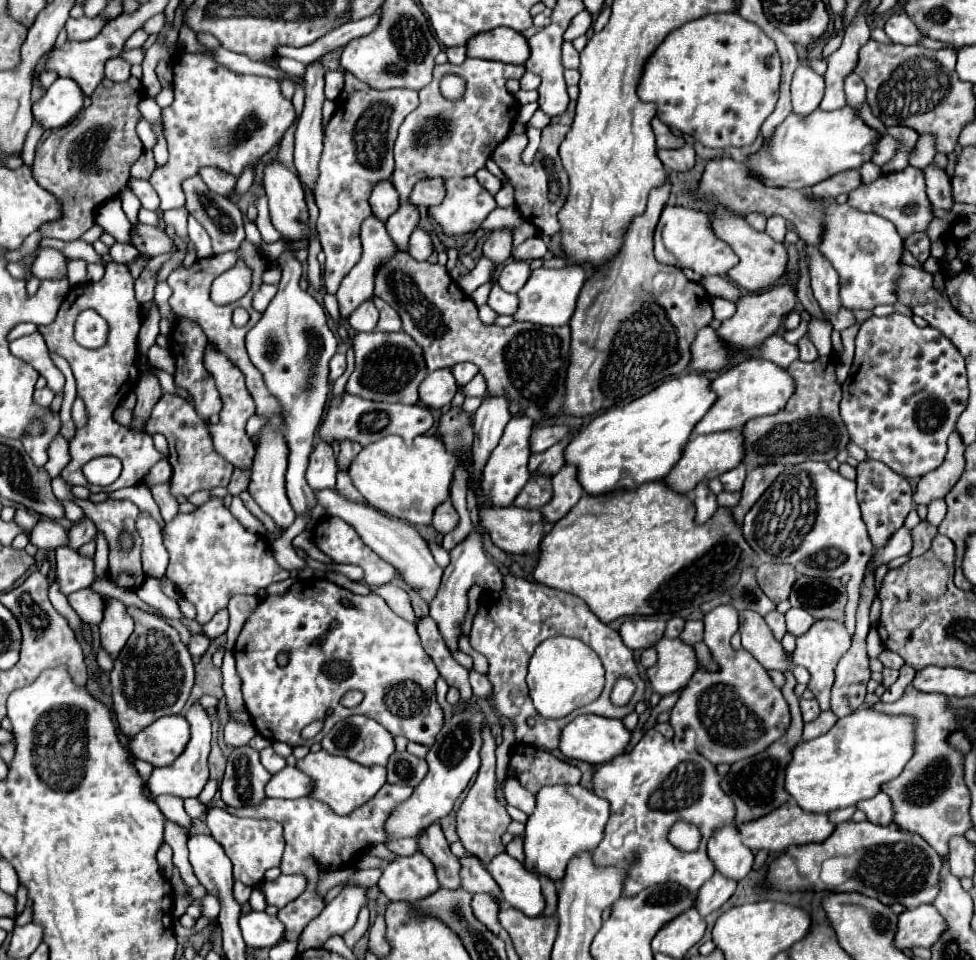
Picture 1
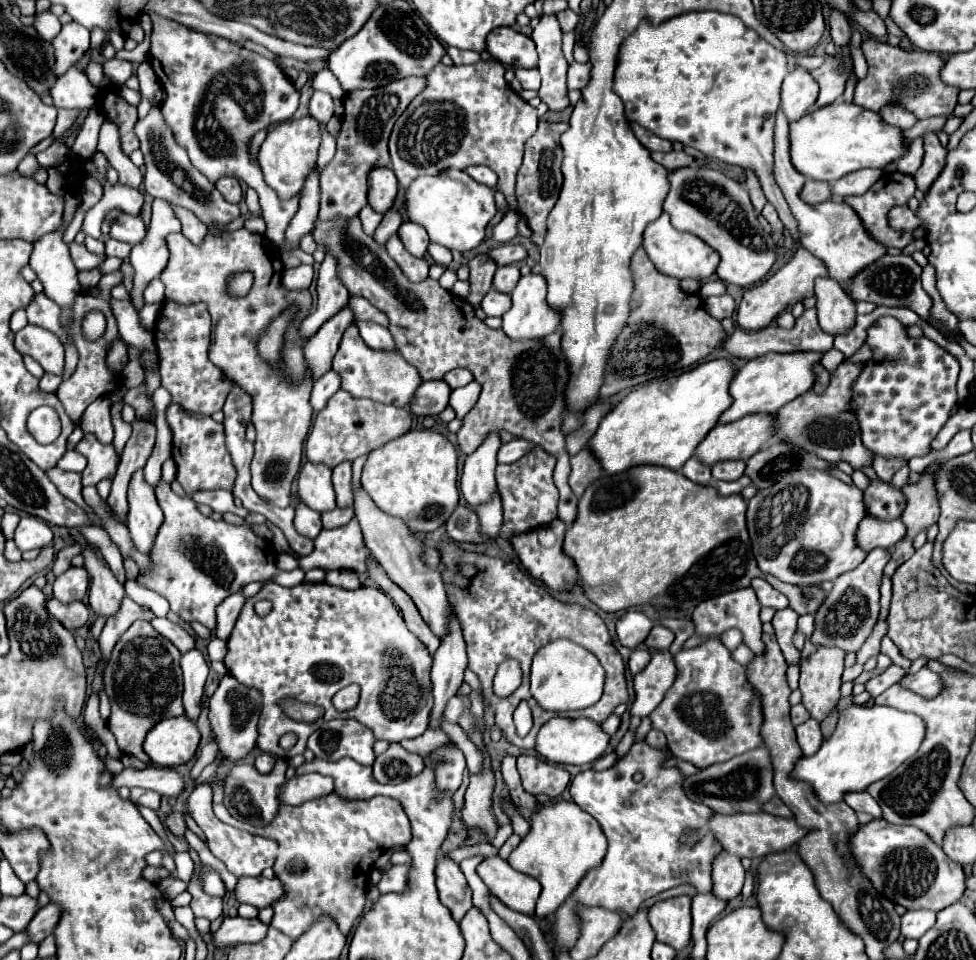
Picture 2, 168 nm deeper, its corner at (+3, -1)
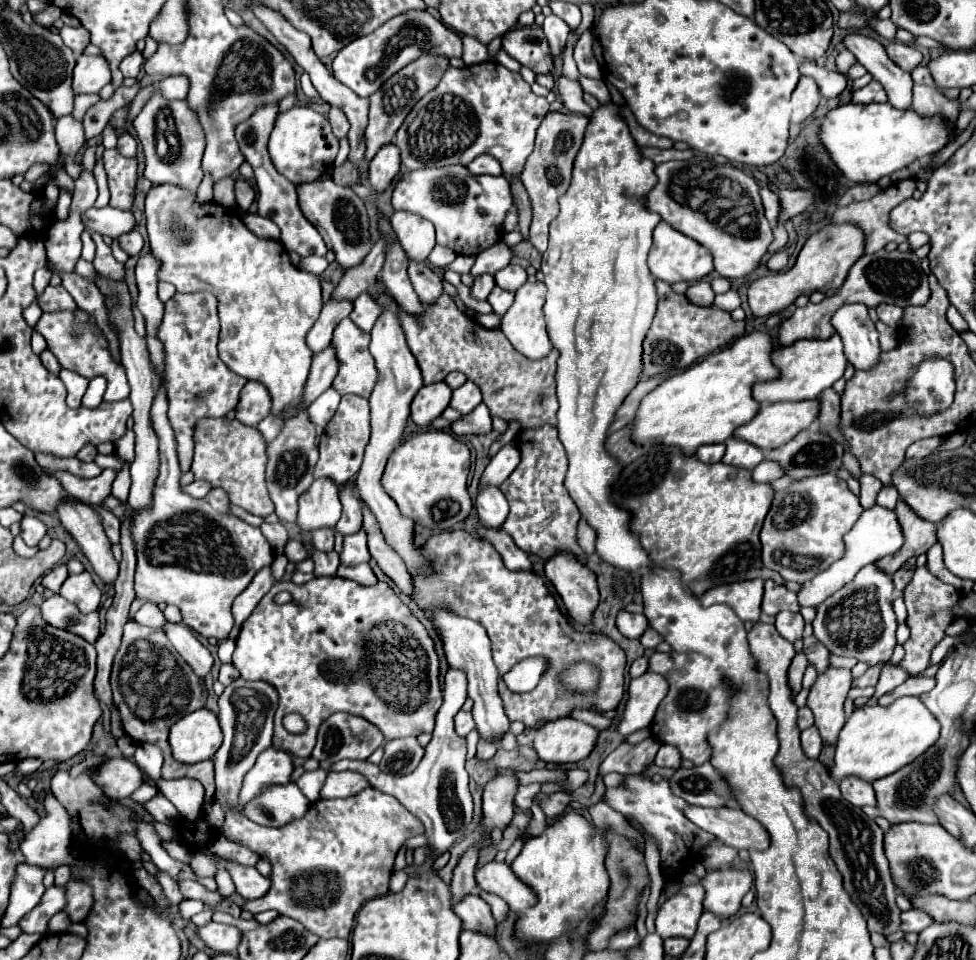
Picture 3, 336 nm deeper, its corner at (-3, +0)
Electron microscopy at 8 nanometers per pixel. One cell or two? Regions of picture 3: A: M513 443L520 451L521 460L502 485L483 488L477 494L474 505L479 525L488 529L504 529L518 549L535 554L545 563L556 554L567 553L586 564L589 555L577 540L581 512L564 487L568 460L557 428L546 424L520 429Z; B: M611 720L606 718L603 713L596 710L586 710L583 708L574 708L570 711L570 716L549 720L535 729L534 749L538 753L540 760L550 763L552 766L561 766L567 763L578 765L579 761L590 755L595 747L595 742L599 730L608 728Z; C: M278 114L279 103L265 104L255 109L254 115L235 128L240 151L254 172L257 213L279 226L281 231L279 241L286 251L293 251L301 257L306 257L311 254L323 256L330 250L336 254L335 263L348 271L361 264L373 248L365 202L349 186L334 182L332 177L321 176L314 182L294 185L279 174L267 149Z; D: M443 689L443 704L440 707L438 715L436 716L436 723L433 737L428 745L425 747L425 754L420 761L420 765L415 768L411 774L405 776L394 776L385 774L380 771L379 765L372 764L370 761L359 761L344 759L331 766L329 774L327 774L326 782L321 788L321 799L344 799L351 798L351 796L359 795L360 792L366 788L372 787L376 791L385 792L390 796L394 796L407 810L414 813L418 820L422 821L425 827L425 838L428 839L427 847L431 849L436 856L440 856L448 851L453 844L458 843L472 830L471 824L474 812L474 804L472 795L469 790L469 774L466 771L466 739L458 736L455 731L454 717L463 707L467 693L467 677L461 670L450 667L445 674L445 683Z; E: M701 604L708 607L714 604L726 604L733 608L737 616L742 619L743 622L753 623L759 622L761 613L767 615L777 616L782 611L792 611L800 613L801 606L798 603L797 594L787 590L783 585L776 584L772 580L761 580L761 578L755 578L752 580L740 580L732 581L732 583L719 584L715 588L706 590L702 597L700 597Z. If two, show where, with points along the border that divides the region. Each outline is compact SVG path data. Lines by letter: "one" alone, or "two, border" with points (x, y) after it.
A: two, border (499, 487), (508, 505), (508, 512), (502, 524), (503, 528)
B: two, border (569, 716), (585, 721), (599, 729)
C: two, border (295, 185), (296, 199), (301, 214), (317, 231), (329, 249)
D: two, border (330, 770), (359, 771), (370, 786)
E: two, border (765, 581), (762, 588), (761, 612)

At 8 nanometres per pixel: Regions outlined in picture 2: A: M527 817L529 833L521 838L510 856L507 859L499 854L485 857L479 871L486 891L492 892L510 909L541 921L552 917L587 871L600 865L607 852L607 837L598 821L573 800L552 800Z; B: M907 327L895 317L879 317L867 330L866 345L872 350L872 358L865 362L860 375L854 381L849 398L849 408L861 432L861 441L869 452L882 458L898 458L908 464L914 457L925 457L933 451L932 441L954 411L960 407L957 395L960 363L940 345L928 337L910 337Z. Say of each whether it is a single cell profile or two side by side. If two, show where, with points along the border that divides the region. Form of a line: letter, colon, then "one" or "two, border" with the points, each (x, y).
A: two, border (507, 859), (511, 866), (525, 874), (530, 874), (540, 885), (534, 909), (535, 917)
B: one

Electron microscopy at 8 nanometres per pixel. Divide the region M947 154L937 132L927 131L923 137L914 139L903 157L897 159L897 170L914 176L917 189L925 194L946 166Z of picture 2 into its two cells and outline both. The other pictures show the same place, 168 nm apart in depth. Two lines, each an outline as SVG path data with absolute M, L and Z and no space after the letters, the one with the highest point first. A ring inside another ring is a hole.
M927 131L924 133L923 139L922 165L913 176L917 189L925 194L932 188L932 184L946 166L948 150L940 144L937 132Z
M917 137L912 141L912 144L907 147L905 154L900 159L897 159L898 172L913 176L920 168L923 161L924 149L923 137Z

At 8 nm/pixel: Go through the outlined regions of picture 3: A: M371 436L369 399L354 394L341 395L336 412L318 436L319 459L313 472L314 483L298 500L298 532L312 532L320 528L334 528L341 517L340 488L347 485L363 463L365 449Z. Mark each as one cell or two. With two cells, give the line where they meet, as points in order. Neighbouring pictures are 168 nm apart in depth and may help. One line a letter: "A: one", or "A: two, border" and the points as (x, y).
A: two, border (315, 479), (328, 478), (340, 487)

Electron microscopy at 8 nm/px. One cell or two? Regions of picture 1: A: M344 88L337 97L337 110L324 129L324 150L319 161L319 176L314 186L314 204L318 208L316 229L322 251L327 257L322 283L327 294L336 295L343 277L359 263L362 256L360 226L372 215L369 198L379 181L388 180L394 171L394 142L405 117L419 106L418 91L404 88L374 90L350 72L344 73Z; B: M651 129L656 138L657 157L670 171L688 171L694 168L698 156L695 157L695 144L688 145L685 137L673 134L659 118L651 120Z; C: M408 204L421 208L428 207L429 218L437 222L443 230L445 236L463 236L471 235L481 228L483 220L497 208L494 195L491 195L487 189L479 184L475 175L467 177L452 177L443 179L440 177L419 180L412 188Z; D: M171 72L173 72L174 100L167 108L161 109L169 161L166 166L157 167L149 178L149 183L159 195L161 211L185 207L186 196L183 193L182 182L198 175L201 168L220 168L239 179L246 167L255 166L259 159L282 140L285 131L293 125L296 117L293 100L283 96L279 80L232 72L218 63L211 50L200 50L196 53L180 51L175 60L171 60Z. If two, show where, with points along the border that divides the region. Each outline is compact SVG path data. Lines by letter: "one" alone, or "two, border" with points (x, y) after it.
A: one
B: two, border (686, 144), (677, 148), (658, 149)
C: two, border (444, 179), (444, 195), (442, 200), (428, 207)
D: one

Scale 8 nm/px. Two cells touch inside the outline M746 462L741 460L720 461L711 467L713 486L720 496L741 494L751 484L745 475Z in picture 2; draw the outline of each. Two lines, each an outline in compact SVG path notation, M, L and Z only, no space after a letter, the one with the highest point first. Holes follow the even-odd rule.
M720 461L711 467L711 474L714 481L731 482L743 477L745 470L745 461Z
M744 475L743 477L731 482L722 482L718 480L715 480L713 482L713 486L715 486L717 493L719 493L720 496L724 497L733 494L741 494L742 490L748 487L750 484L751 480L749 480L749 477L747 477L747 475Z

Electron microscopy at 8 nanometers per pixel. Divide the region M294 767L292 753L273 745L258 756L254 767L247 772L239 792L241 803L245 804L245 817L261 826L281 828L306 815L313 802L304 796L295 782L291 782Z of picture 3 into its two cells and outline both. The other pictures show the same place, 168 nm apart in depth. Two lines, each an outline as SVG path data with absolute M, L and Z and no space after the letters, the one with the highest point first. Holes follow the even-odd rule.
M270 745L247 772L239 792L241 803L254 800L265 787L289 784L294 767L292 753Z
M290 781L262 789L258 797L245 804L245 817L261 826L281 828L302 819L312 804L295 782Z

